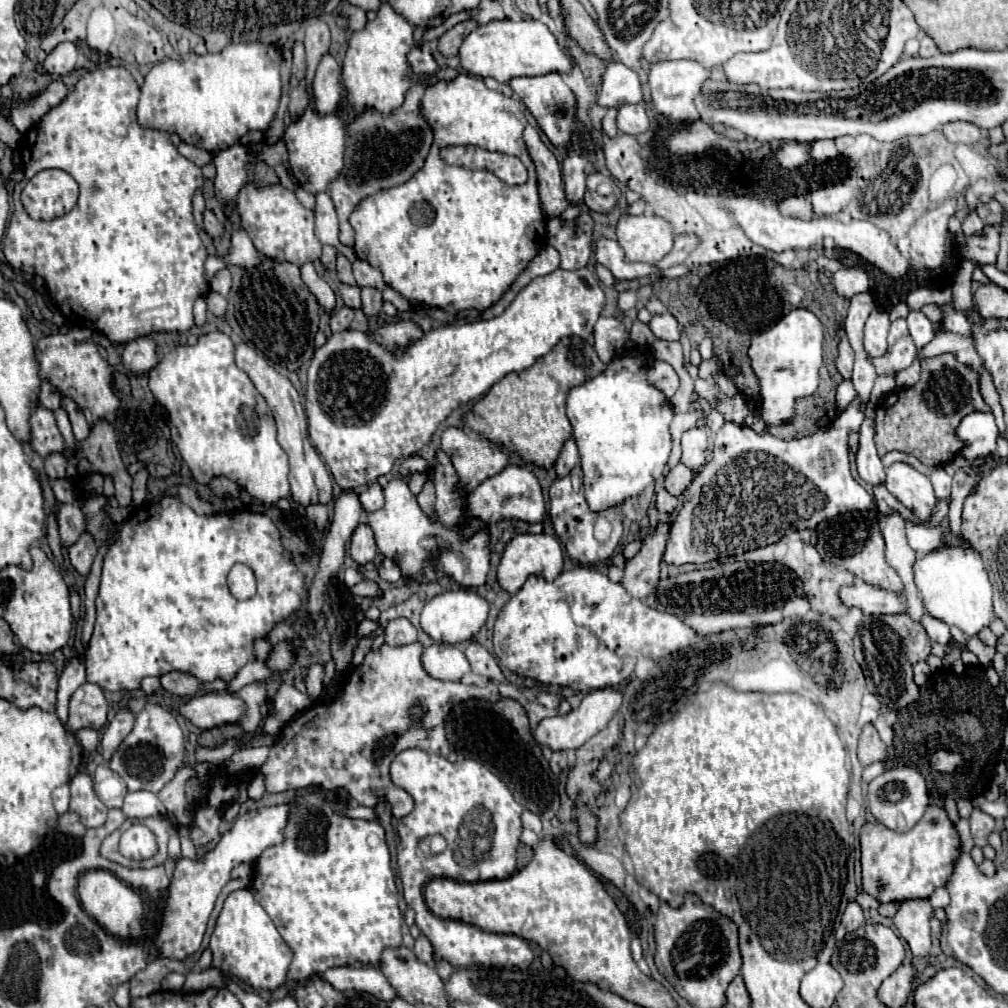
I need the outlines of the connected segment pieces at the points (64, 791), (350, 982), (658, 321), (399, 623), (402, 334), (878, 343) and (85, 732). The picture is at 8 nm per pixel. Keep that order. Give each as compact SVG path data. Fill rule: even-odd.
M60 785L54 789L52 793L52 799L54 799L54 809L62 815L68 811L68 803L70 803L70 787L68 785Z
M334 967L320 973L320 977L338 991L366 991L382 1001L396 997L396 991L376 967Z
M670 313L654 315L648 325L650 325L652 333L658 339L664 339L664 341L678 341L680 339L680 325L678 325L678 321Z
M394 619L384 629L384 641L390 647L416 643L416 629L408 619Z
M398 321L392 325L380 325L372 335L372 339L386 345L388 349L392 349L394 345L406 347L412 341L416 341L418 337L422 337L422 331L412 321Z
M872 311L866 321L866 329L864 329L864 349L870 359L882 357L886 353L888 329L890 329L888 313Z
M80 729L80 731L76 733L76 737L78 737L78 741L82 743L86 755L92 753L92 751L96 749L96 743L98 743L98 731L94 731L94 729Z

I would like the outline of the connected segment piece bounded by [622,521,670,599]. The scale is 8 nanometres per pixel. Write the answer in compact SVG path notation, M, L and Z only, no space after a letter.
M658 521L654 529L642 541L640 553L626 563L626 573L622 585L626 585L628 593L638 599L646 599L660 581L660 563L670 539L670 523Z

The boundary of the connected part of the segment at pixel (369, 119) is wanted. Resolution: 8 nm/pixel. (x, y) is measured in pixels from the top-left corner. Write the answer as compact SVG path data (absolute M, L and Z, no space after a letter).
M416 85L414 89L410 89L404 105L394 109L394 113L390 113L388 117L368 111L348 125L344 169L338 179L330 183L330 197L338 213L342 245L354 245L354 229L350 227L348 217L360 203L360 199L380 189L388 189L408 181L424 165L424 159L432 145L432 129L420 113L420 97L424 89L424 85Z

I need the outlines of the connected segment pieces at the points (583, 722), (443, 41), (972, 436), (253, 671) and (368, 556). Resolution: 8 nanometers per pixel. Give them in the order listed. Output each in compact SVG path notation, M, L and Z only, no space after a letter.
M600 689L586 693L580 707L570 711L568 715L556 715L550 719L544 719L536 729L534 729L534 741L540 747L548 747L550 751L570 751L570 749L580 749L592 735L596 735L600 729L606 727L606 723L612 719L612 715L618 711L622 703L622 695L616 689Z
M468 19L468 21L462 21L462 23L454 25L450 31L446 31L440 37L440 43L438 43L440 53L444 53L444 55L456 55L462 39L466 37L466 33L470 33L476 27L478 27L478 23L474 19Z
M970 413L958 425L958 437L968 443L960 455L966 459L984 457L996 451L998 429L992 413Z
M252 661L250 665L242 667L238 671L238 677L234 677L234 681L228 683L226 691L228 693L236 693L236 689L242 689L244 685L252 683L252 681L264 681L264 679L272 679L276 675L274 669L270 669L264 661Z
M360 523L356 527L356 531L352 533L350 539L350 557L360 563L366 565L368 561L374 561L376 557L376 543L374 543L374 533L366 523Z

